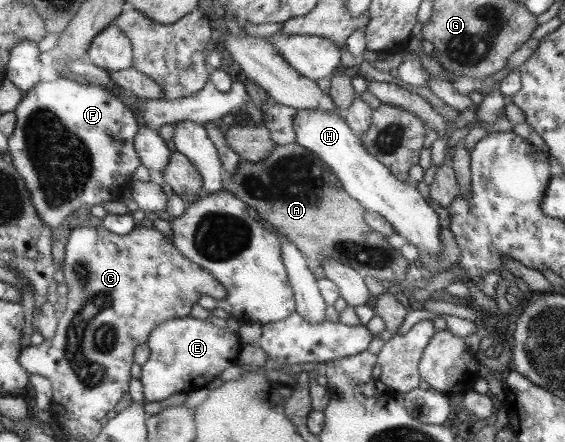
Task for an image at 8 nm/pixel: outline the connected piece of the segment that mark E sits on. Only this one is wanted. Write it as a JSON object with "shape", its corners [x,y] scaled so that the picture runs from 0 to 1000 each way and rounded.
{"shape":[[[338,713],[299,722],[278,738],[260,776],[267,805],[250,835],[248,862],[258,910],[288,907],[306,889],[333,889],[366,876],[370,862],[386,855],[405,826],[416,828],[427,785],[419,753],[398,753],[398,747],[381,738],[370,722],[345,722]]]}

